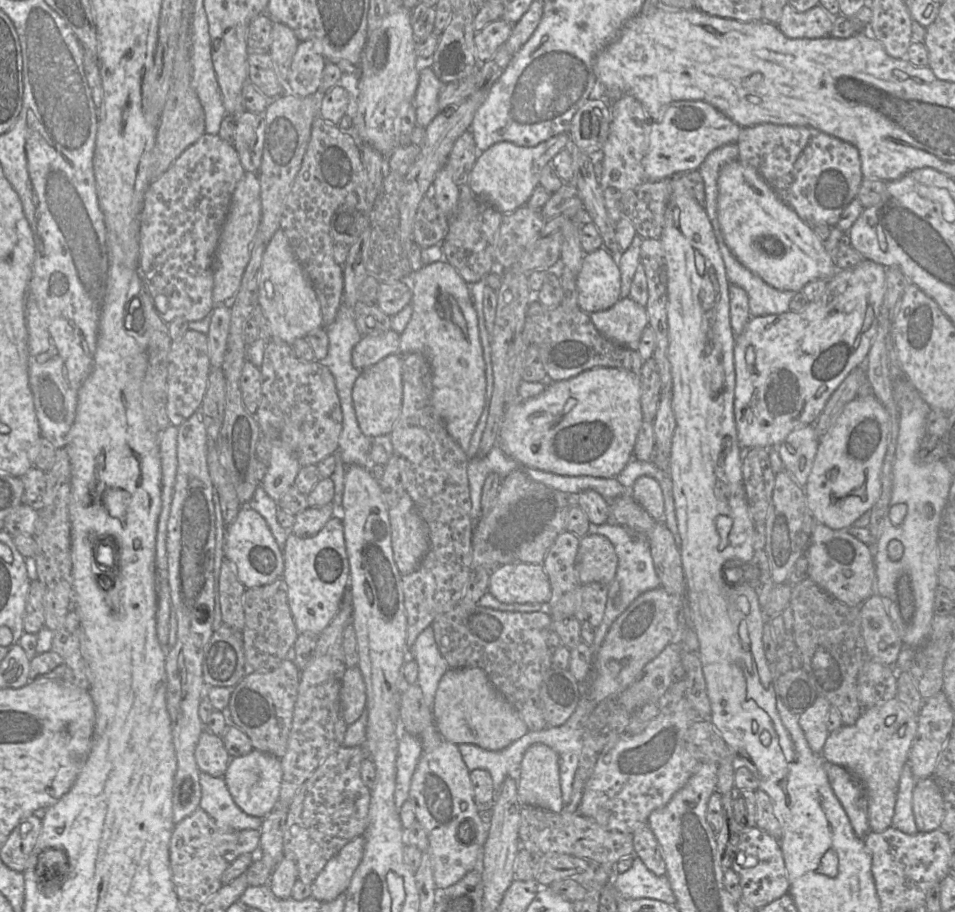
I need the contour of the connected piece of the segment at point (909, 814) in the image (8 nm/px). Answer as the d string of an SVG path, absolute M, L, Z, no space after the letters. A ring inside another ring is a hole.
M906 763L900 776L891 827L909 835L918 833L912 808L913 790L916 782L910 765Z

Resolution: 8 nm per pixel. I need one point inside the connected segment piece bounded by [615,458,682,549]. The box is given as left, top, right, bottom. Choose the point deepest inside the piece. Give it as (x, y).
(634, 469)

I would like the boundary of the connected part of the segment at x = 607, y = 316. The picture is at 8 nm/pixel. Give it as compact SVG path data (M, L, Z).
M630 297L619 299L607 310L589 314L594 327L615 344L636 350L644 329L648 326L645 307Z

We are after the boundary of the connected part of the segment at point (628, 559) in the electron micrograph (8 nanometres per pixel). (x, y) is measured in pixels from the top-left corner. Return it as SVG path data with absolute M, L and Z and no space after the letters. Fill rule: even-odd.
M607 522L602 525L589 524L588 534L599 534L609 539L614 546L618 557L618 567L614 580L609 584L606 608L601 624L596 628L596 635L594 643L592 644L592 656L597 655L604 638L612 625L612 623L619 617L641 594L658 588L661 586L661 581L655 571L653 559L651 557L649 542L646 537L634 537L623 526ZM639 564L644 564L644 569L639 569ZM620 591L622 603L619 607L615 607L613 603L614 597Z

